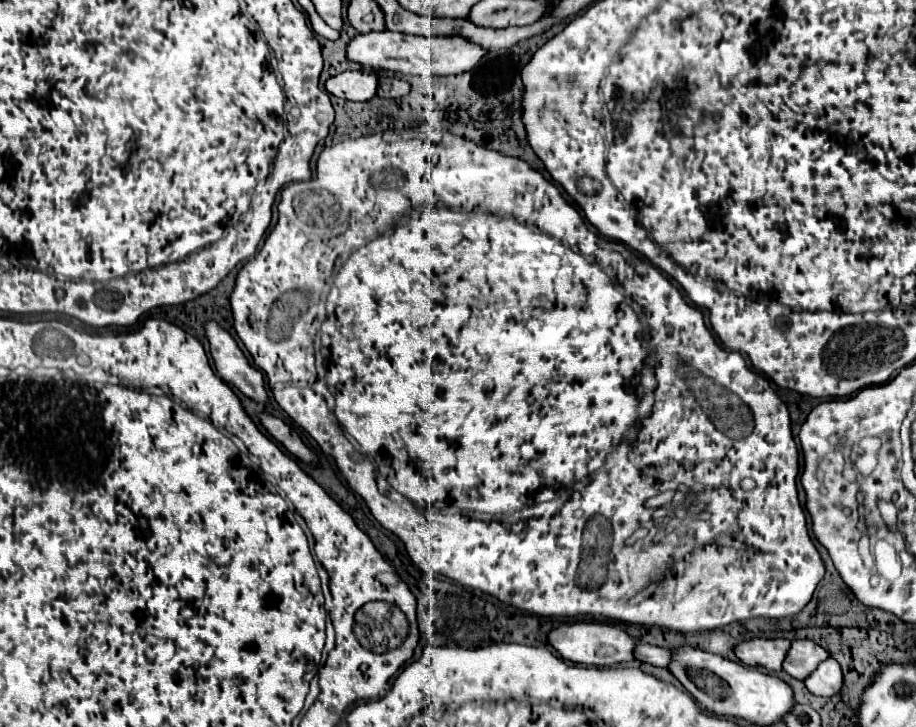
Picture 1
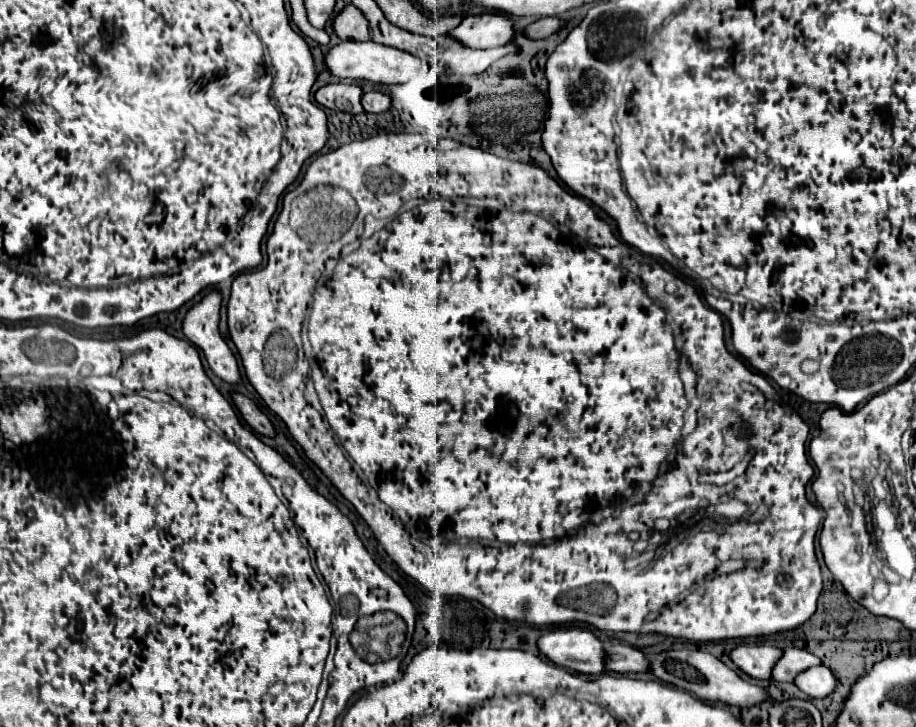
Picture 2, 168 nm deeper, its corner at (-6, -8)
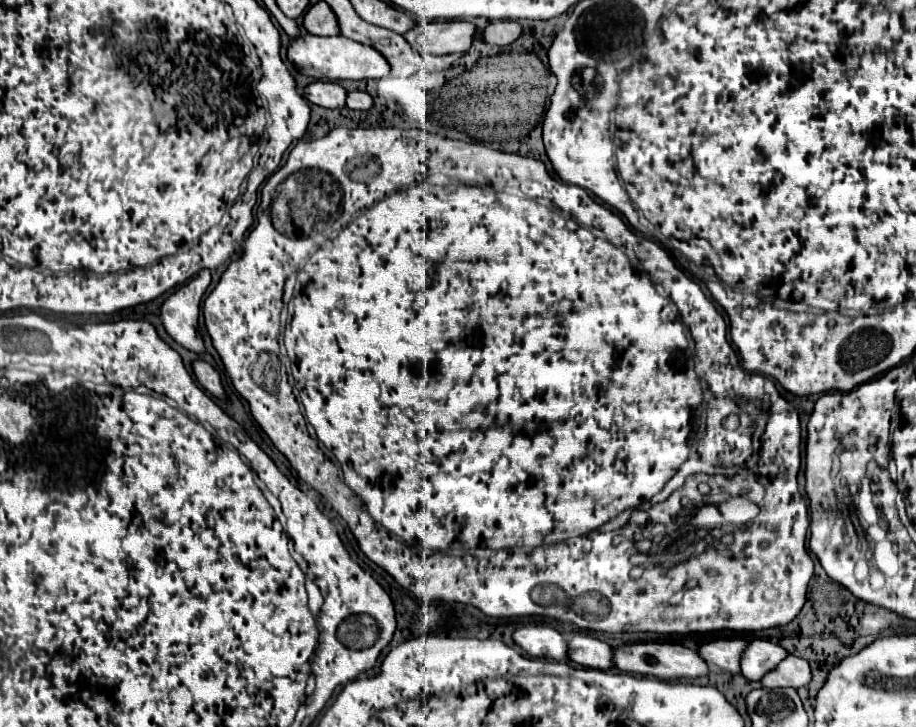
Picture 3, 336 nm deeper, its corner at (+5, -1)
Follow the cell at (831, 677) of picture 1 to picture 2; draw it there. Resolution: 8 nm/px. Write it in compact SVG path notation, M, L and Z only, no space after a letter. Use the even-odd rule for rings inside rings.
M826 666L808 668L794 680L794 684L810 698L826 698L836 690L836 678Z

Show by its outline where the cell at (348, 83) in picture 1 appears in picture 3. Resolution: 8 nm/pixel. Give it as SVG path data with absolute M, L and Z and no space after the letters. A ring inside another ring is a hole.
M315 81L315 83L309 83L309 85L303 89L303 97L305 97L309 103L315 103L315 105L319 105L319 107L341 109L341 107L345 107L347 91L345 91L339 83Z

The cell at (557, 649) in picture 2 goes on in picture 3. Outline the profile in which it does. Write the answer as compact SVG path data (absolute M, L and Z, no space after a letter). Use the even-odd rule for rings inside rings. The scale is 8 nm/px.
M529 625L521 627L513 633L513 641L535 659L551 659L551 661L567 661L565 645L567 641L563 635L551 627L543 625Z

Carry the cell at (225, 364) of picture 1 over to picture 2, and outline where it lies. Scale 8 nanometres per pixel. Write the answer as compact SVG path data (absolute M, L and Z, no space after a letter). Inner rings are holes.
M212 292L208 296L202 298L200 304L196 304L184 318L184 326L182 326L182 332L184 336L206 356L212 372L216 376L220 376L224 382L228 384L240 384L242 382L242 376L240 376L240 368L238 368L238 360L236 356L232 354L232 350L228 348L226 340L222 338L220 330L218 330L218 322L220 322L220 294L218 292Z

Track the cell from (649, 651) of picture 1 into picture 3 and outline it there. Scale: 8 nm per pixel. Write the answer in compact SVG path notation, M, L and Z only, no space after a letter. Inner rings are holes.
M575 635L569 643L567 643L567 657L569 661L583 665L583 667L591 667L591 669L601 669L601 671L609 671L613 669L613 649L589 635Z

